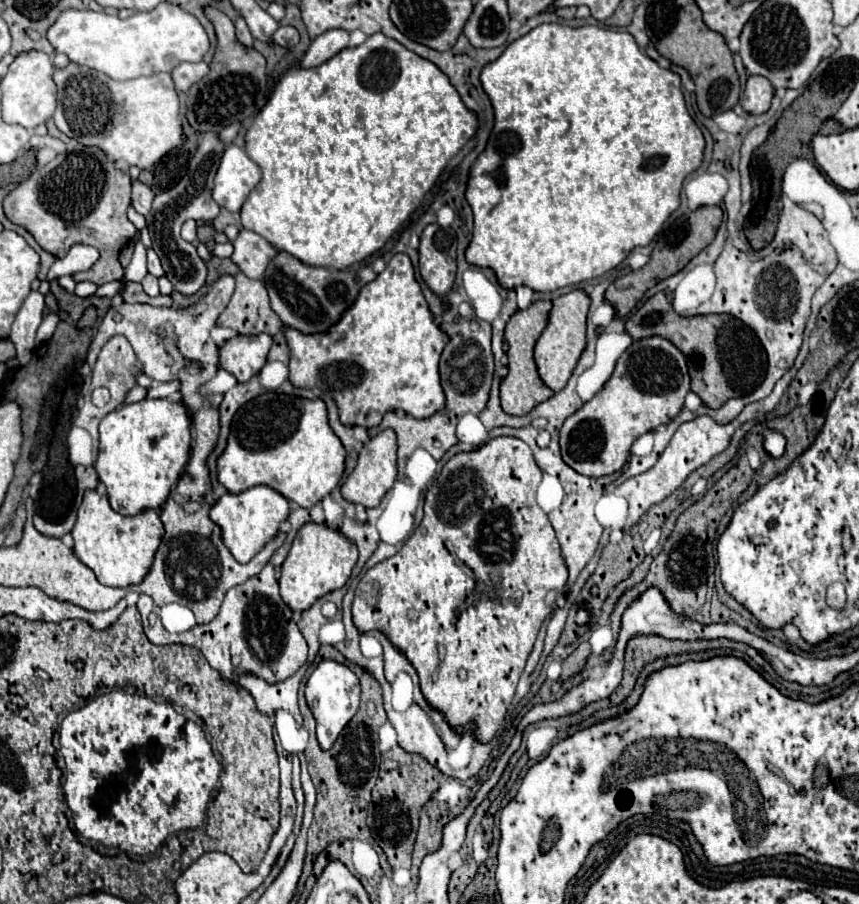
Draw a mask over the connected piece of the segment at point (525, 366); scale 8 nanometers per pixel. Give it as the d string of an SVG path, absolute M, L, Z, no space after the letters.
M544 299L534 301L528 309L516 311L510 317L510 321L506 323L504 339L508 343L508 351L506 351L506 355L508 355L508 375L500 383L500 403L502 403L504 413L508 413L508 415L526 415L532 407L546 401L554 393L550 387L544 385L536 367L534 367L534 373L532 373L532 349L534 349L534 343L540 337L542 329L546 327L550 307L552 307L550 301L544 301Z

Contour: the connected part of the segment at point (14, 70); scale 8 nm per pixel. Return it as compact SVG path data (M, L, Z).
M24 51L16 55L6 77L2 77L2 113L6 123L18 123L26 129L34 129L52 117L56 109L56 83L52 81L54 63L52 57L42 51Z

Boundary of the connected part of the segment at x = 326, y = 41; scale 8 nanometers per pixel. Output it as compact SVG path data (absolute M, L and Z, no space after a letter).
M330 29L322 35L318 35L310 49L306 51L300 67L316 67L322 65L326 59L334 57L338 51L342 51L344 47L348 47L350 41L350 33L344 29Z

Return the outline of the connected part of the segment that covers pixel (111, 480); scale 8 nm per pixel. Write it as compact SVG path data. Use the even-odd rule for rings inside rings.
M144 399L110 411L100 423L100 445L94 467L106 485L112 509L122 515L136 515L146 507L158 509L180 479L180 471L190 455L190 439L190 417L182 403Z

